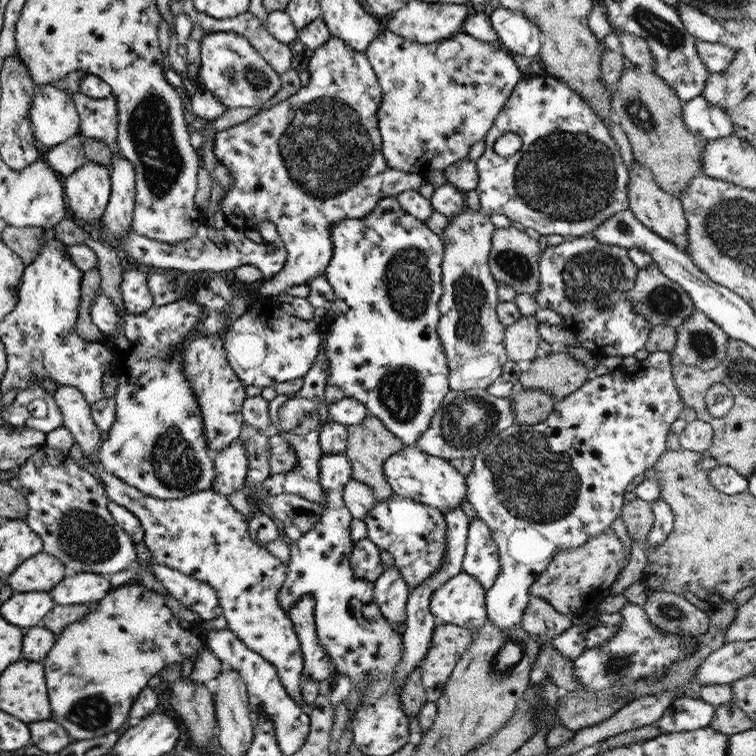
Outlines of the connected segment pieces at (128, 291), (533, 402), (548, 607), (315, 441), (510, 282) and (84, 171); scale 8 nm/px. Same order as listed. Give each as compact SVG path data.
M146 267L124 272L120 289L123 293L125 310L129 314L143 314L155 305L148 287L150 272L151 270Z
M522 390L511 400L515 424L535 425L552 412L556 399L548 392Z
M532 596L528 601L528 606L522 615L523 629L539 642L552 642L555 636L562 634L572 626L572 617L558 612L551 604L543 598Z
M282 395L276 396L276 398L269 403L268 417L270 417L274 433L285 438L287 444L294 447L296 457L298 457L298 466L296 466L295 470L286 474L270 475L262 483L262 488L264 488L268 494L298 494L298 496L302 496L302 498L306 498L306 500L310 500L310 502L314 502L314 504L324 505L326 504L326 499L324 499L324 489L322 489L322 485L320 485L320 467L318 467L318 462L320 462L320 459L324 455L319 443L319 432L321 428L318 427L316 430L304 435L290 434L289 432L282 430L280 421L278 420L278 410L280 410L280 407L284 404L287 398L288 397Z
M511 226L495 229L491 238L488 267L497 283L511 287L517 294L528 294L531 298L535 298L541 290L539 282L541 254L538 241L530 237L526 231Z
M86 161L75 173L63 179L67 210L72 210L74 218L82 218L94 224L105 213L111 193L111 171L107 165Z

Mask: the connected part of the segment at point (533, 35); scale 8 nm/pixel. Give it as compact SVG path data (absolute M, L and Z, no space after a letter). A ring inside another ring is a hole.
M499 7L489 13L492 27L498 35L497 42L511 54L520 54L526 57L536 57L541 50L540 29L524 13L520 11Z

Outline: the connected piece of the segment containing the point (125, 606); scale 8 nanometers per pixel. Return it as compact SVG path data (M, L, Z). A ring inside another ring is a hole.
M141 584L134 585L124 585L122 587L114 588L110 591L104 598L101 598L98 602L90 605L89 612L86 616L82 617L76 622L72 622L62 630L62 634L58 634L56 642L54 642L54 648L48 652L48 656L43 658L42 663L45 672L46 680L48 680L48 690L47 693L50 694L50 706L54 710L54 720L64 726L64 730L76 738L76 740L90 740L90 738L96 738L96 736L103 736L109 734L109 732L119 730L124 723L126 723L129 718L130 710L132 704L136 700L136 697L140 694L140 691L144 686L148 686L148 680L158 674L164 666L172 664L172 662L182 662L183 665L185 658L193 658L193 665L196 664L196 659L198 659L198 653L202 651L202 647L207 645L207 640L205 637L200 637L200 634L195 634L194 630L196 626L192 624L192 621L188 622L180 619L172 613L170 608L165 603L164 597L156 591L152 591L148 587Z

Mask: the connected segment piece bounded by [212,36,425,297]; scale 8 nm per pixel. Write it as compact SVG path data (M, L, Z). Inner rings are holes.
M330 36L326 44L314 50L307 70L309 84L301 86L295 94L244 122L226 130L214 130L212 134L216 159L222 161L234 177L234 186L226 192L220 204L226 225L244 232L257 228L264 221L272 221L286 252L281 272L256 288L264 297L282 295L290 286L304 285L310 278L325 273L334 251L330 239L334 222L362 218L374 210L382 198L396 197L407 190L420 190L425 183L424 176L418 173L392 169L382 154L377 119L382 90L365 52L358 52L340 38Z

